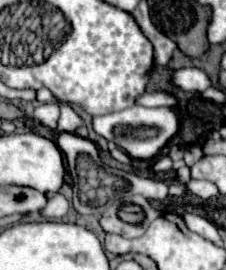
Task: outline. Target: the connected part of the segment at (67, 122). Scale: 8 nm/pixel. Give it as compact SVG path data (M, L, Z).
M60 104L60 119L56 132L74 132L78 126L82 126L80 116L68 104Z

